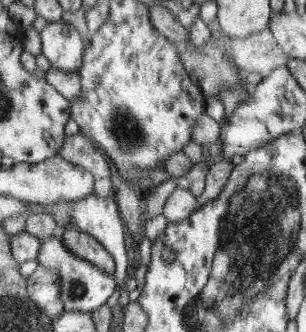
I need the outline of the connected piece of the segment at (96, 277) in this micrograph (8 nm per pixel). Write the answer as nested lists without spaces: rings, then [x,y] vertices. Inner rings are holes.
[[[58,233],[41,241],[41,247],[39,247],[39,253],[37,253],[37,261],[39,265],[59,272],[59,284],[62,285],[62,301],[67,311],[91,313],[105,304],[107,298],[115,290],[115,280],[111,278],[111,274],[91,264],[90,261],[83,259],[83,257],[72,253],[63,244]]]

